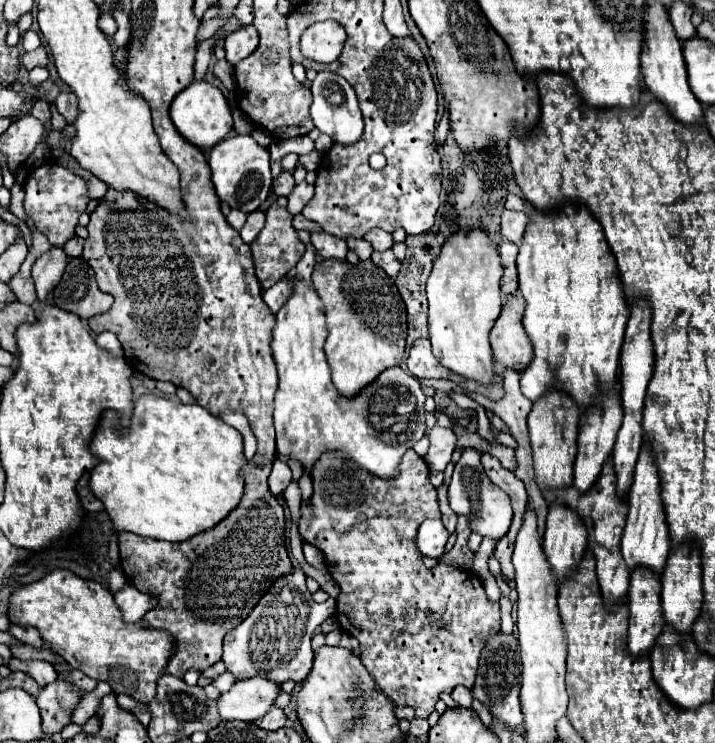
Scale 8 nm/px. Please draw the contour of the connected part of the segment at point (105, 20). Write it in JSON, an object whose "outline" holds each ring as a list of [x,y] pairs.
{"outline":[[[110,13],[100,15],[100,19],[98,19],[98,27],[100,27],[100,31],[102,31],[104,35],[108,35],[108,37],[112,37],[112,35],[116,33],[116,29],[118,29],[118,25],[116,25],[116,21],[112,19]]]}

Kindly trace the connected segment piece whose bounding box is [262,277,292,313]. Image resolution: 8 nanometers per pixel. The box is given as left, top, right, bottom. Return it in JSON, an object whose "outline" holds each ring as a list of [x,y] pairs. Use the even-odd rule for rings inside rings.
{"outline":[[[284,277],[284,279],[280,279],[280,283],[266,289],[262,297],[264,297],[264,303],[270,307],[270,311],[276,313],[284,305],[284,301],[290,297],[290,293],[292,293],[290,281],[288,281],[288,277]]]}

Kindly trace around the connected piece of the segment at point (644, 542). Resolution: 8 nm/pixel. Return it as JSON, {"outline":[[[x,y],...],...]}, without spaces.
{"outline":[[[648,441],[642,443],[642,451],[636,463],[636,471],[634,471],[634,481],[630,487],[630,511],[628,511],[628,519],[626,519],[626,527],[622,533],[622,555],[624,561],[628,563],[630,569],[634,567],[648,567],[652,571],[662,571],[666,557],[670,553],[670,535],[668,535],[668,523],[666,523],[666,515],[664,515],[664,507],[662,507],[662,499],[660,499],[660,479],[658,479],[658,471],[656,471],[656,463],[652,463],[652,447]]]}

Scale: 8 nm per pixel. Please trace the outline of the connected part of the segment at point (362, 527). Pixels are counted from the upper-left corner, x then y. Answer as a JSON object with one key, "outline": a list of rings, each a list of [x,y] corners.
{"outline":[[[414,449],[404,453],[394,479],[372,475],[342,453],[322,453],[312,467],[312,481],[314,493],[300,509],[300,535],[324,553],[328,571],[340,587],[336,619],[344,633],[360,641],[360,659],[388,699],[394,705],[412,707],[418,719],[428,719],[442,691],[450,693],[456,685],[468,689],[474,685],[486,635],[500,629],[500,605],[486,597],[480,579],[472,571],[442,563],[428,569],[422,563],[414,537],[420,523],[440,519],[440,509],[428,465]]]}

